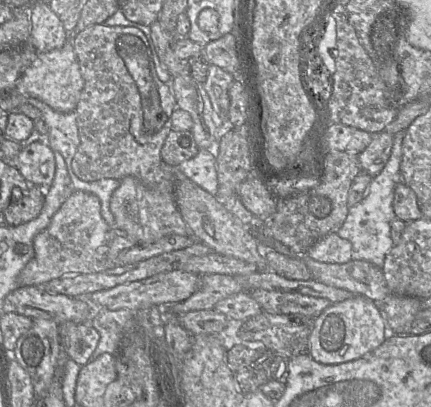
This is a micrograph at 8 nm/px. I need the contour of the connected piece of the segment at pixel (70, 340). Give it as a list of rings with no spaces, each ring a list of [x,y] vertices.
[[[63,323],[65,330],[65,351],[70,359],[80,366],[86,365],[94,353],[99,339],[99,332],[90,324]]]

